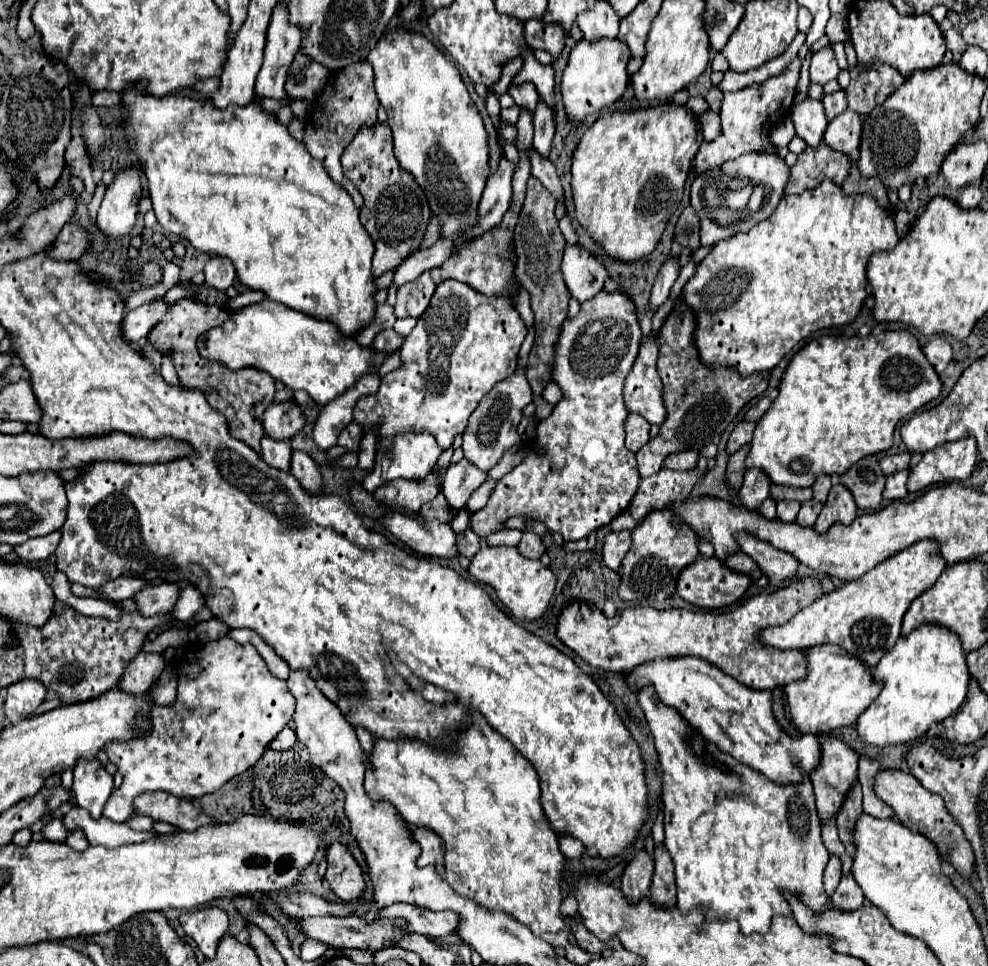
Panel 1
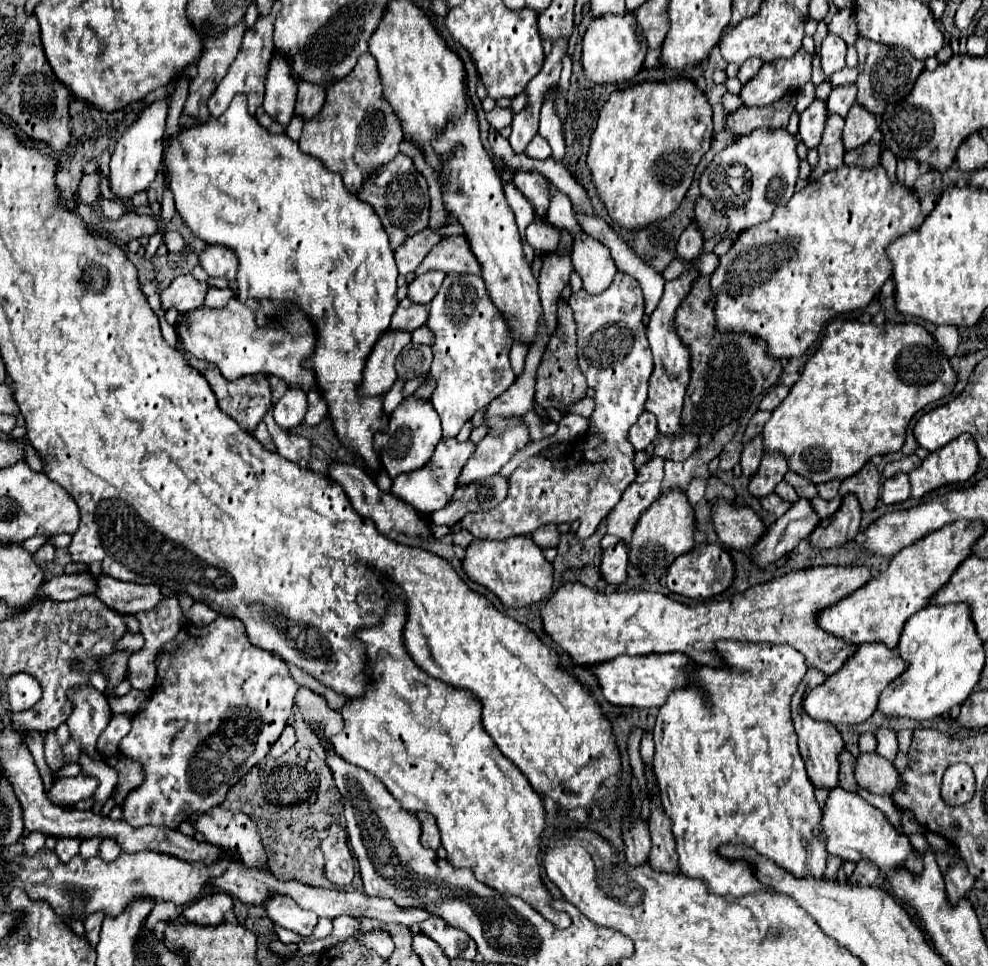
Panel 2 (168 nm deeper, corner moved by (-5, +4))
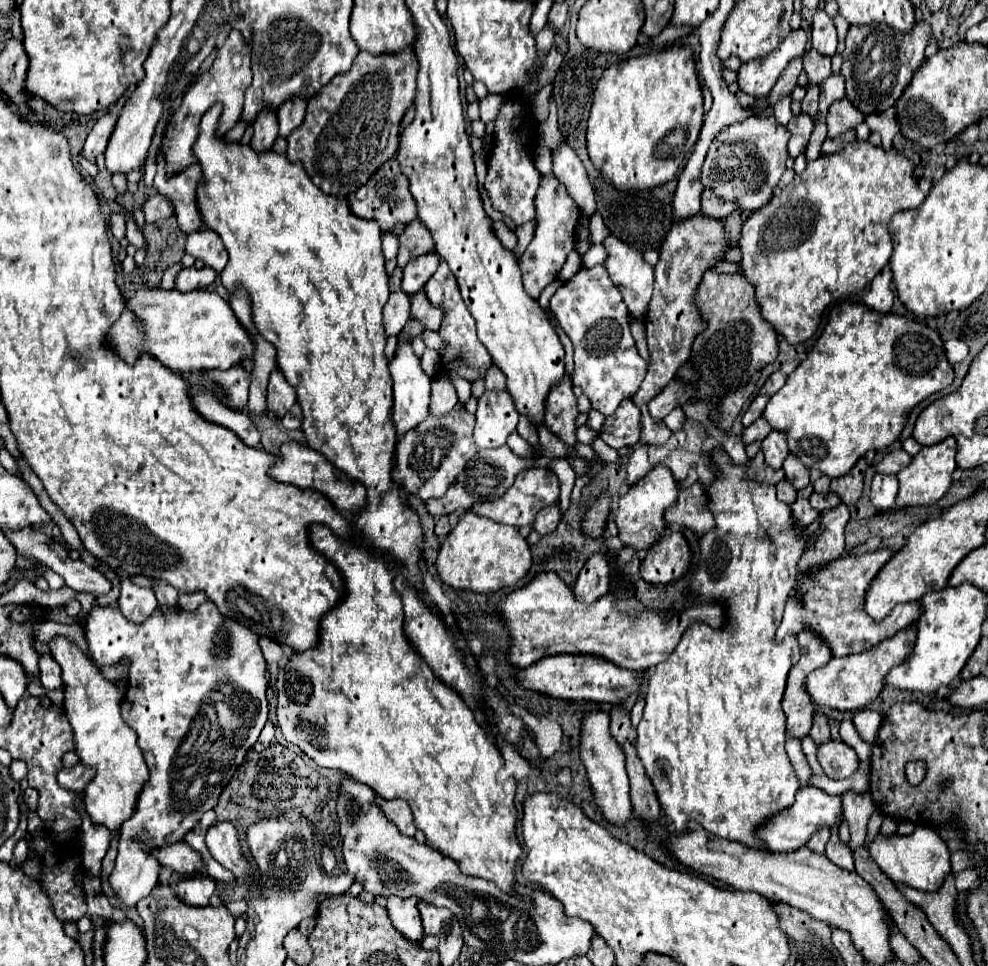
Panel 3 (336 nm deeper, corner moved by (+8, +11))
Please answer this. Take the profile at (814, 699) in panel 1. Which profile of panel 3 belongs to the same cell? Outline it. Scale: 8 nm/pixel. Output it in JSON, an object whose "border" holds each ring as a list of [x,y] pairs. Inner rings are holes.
{"border":[[[909,624],[907,628],[899,630],[895,636],[881,640],[875,648],[859,652],[859,654],[849,654],[849,656],[833,656],[829,664],[823,668],[817,668],[811,672],[809,678],[809,694],[813,702],[819,706],[829,706],[837,710],[859,710],[871,704],[883,690],[883,680],[887,672],[895,666],[901,664],[907,654],[911,652],[911,644],[915,642],[915,624]]]}

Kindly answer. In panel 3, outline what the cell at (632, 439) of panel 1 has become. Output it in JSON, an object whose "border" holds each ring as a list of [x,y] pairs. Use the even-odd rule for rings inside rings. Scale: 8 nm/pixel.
{"border":[[[623,400],[617,412],[607,416],[603,422],[603,430],[601,430],[603,442],[615,450],[635,446],[641,434],[639,418],[641,418],[639,408],[631,400]]]}

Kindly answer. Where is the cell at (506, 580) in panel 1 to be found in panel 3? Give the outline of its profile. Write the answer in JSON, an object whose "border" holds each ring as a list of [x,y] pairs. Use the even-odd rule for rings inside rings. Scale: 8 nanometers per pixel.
{"border":[[[467,510],[457,526],[445,536],[439,556],[437,556],[437,574],[451,588],[473,590],[491,594],[507,586],[515,586],[531,568],[531,552],[525,538],[519,530],[495,524],[485,516],[475,516],[475,512]]]}

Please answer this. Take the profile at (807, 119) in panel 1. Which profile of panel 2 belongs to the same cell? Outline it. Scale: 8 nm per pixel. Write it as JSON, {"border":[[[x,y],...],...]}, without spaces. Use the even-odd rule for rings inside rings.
{"border":[[[814,99],[814,103],[800,113],[800,137],[806,143],[806,147],[818,147],[824,127],[826,127],[826,117],[828,117],[828,109],[826,103],[820,99]]]}

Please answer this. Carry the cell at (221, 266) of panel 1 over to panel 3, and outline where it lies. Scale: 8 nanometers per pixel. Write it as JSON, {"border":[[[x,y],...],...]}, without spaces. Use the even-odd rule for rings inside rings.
{"border":[[[209,228],[189,234],[187,244],[185,244],[185,252],[197,260],[203,260],[217,274],[221,274],[223,268],[227,266],[227,250],[225,250],[219,234]]]}

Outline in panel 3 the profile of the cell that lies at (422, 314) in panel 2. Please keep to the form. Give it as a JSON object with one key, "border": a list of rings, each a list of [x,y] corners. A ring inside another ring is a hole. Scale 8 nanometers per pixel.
{"border":[[[421,290],[415,296],[411,296],[411,318],[423,322],[425,326],[429,326],[429,330],[437,332],[443,320],[443,308],[435,308],[427,300],[427,294]]]}

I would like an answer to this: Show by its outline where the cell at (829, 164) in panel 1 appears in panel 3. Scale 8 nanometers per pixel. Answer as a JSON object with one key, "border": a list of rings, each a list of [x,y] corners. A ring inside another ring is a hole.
{"border":[[[813,48],[805,52],[805,58],[803,58],[803,68],[809,76],[809,86],[813,84],[821,84],[831,72],[831,58],[829,56],[823,56],[819,52],[815,52]]]}

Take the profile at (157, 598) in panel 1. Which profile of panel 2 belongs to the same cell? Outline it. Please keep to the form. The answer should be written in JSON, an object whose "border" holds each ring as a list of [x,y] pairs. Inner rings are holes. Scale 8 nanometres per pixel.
{"border":[[[108,575],[98,577],[96,595],[112,609],[136,615],[140,611],[152,611],[164,599],[158,585],[138,585],[128,581],[116,581]]]}

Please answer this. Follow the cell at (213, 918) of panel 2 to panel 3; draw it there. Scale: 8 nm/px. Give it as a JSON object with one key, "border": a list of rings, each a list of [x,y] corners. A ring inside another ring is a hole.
{"border":[[[193,876],[193,878],[183,878],[175,884],[177,896],[191,904],[191,906],[207,906],[211,894],[215,892],[215,880],[211,876]]]}

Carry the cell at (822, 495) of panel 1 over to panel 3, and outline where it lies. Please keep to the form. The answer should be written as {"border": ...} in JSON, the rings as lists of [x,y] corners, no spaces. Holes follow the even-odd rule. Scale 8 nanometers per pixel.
{"border":[[[817,468],[811,470],[811,484],[815,488],[815,492],[829,492],[829,476],[821,474]]]}

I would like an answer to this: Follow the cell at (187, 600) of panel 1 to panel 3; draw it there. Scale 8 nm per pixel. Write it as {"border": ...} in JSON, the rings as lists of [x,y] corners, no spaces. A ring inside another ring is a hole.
{"border":[[[121,576],[121,596],[119,596],[119,608],[123,616],[131,622],[145,622],[151,612],[157,608],[157,598],[151,588],[143,588],[131,582],[131,578]]]}

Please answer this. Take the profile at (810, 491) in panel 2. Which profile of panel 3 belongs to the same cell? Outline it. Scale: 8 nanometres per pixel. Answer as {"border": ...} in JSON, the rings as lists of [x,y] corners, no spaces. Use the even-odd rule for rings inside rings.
{"border":[[[789,454],[785,464],[783,464],[783,470],[785,470],[785,478],[797,488],[805,488],[809,484],[809,470],[803,466],[803,462],[795,456],[795,454]]]}

